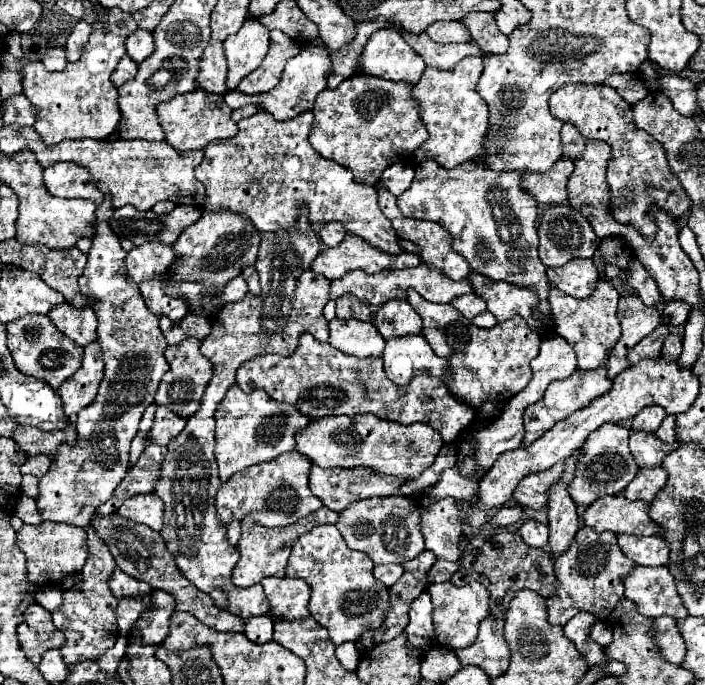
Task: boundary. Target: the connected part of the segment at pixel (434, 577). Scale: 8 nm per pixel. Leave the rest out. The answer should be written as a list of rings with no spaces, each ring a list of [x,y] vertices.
[[[459,558],[457,562],[437,560],[437,562],[431,566],[431,570],[429,570],[427,578],[429,578],[429,582],[431,582],[431,584],[433,584],[433,582],[449,582],[449,580],[451,580],[451,576],[453,576],[459,568],[461,568],[461,558]]]

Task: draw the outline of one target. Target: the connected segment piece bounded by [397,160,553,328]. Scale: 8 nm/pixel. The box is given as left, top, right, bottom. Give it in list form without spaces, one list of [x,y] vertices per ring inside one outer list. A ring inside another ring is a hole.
[[[479,160],[463,162],[451,170],[435,162],[421,164],[415,168],[411,188],[397,198],[397,204],[409,218],[433,220],[445,226],[455,240],[453,248],[467,258],[473,272],[535,290],[541,298],[537,318],[543,318],[545,326],[553,328],[547,302],[551,286],[545,274],[547,268],[537,256],[537,202],[521,188],[521,174],[517,170],[495,172]]]

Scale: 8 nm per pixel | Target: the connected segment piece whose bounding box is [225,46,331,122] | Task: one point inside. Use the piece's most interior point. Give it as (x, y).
(305, 76)

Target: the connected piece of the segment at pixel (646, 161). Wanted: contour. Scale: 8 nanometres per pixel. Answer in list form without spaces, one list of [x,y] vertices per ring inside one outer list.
[[[565,84],[549,98],[549,106],[555,118],[573,122],[581,134],[611,144],[607,182],[613,192],[613,214],[619,222],[629,222],[641,228],[647,238],[653,238],[657,232],[653,214],[649,214],[649,206],[653,202],[665,206],[665,210],[669,210],[675,218],[689,212],[689,196],[673,170],[669,170],[669,160],[663,146],[635,126],[633,108],[617,94],[617,90],[601,84]]]

